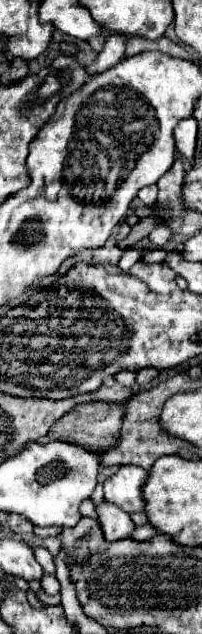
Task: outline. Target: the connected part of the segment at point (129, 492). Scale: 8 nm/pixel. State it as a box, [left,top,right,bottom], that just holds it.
[105,466,149,514]

